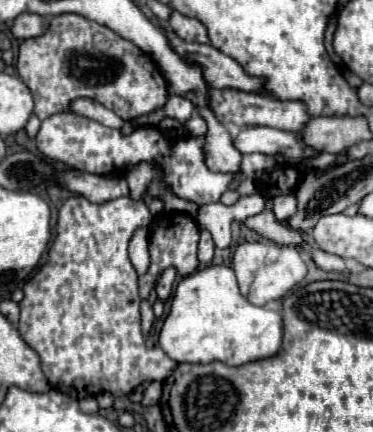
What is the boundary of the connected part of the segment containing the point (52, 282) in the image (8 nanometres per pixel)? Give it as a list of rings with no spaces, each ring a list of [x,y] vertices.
[[[75,195],[75,197],[69,197],[63,207],[59,209],[59,217],[57,217],[57,237],[49,249],[49,259],[47,263],[41,267],[41,271],[23,287],[23,301],[19,303],[21,307],[21,319],[19,319],[19,325],[17,325],[17,331],[21,335],[21,339],[33,349],[37,351],[39,359],[41,359],[41,369],[47,377],[47,381],[51,383],[53,389],[65,393],[65,395],[71,395],[73,399],[83,399],[87,395],[99,395],[103,391],[109,391],[115,395],[115,409],[119,411],[127,411],[131,401],[127,399],[127,393],[133,391],[139,383],[143,381],[163,381],[167,379],[167,375],[171,375],[171,371],[175,371],[177,367],[177,361],[173,361],[161,347],[151,347],[147,349],[145,347],[145,339],[143,339],[143,333],[141,333],[141,325],[139,325],[139,295],[137,295],[137,273],[133,269],[133,265],[129,267],[129,257],[127,257],[127,243],[133,235],[133,231],[137,227],[147,227],[151,223],[153,215],[151,211],[147,209],[145,201],[133,201],[131,197],[119,197],[119,199],[113,199],[113,201],[107,201],[107,203],[91,203],[87,201],[85,197],[81,195]]]

